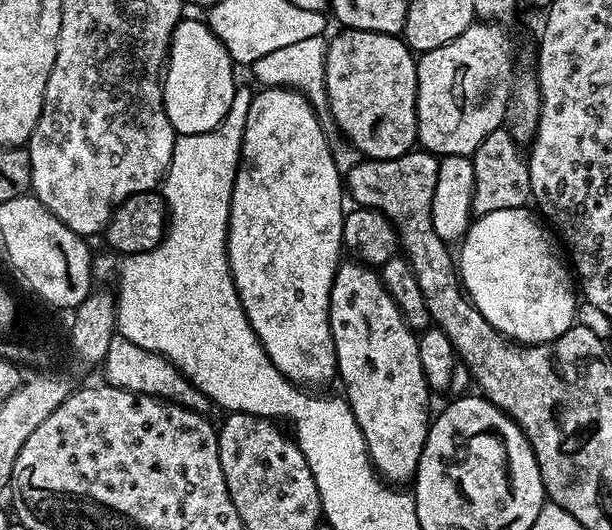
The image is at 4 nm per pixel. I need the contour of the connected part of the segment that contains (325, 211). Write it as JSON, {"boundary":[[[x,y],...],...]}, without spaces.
{"boundary":[[[265,87],[257,90],[250,101],[250,113],[246,113],[246,129],[242,133],[242,149],[240,150],[240,164],[236,170],[236,180],[230,201],[230,217],[228,218],[228,267],[232,270],[232,280],[236,286],[238,297],[242,301],[242,309],[260,338],[261,345],[266,349],[270,361],[282,372],[287,379],[297,385],[308,383],[328,383],[337,378],[336,350],[334,337],[330,329],[330,289],[334,285],[336,270],[342,262],[342,252],[345,250],[343,237],[343,221],[346,214],[346,183],[335,169],[334,158],[326,143],[326,136],[322,133],[315,109],[307,97],[300,91],[290,87]]]}

